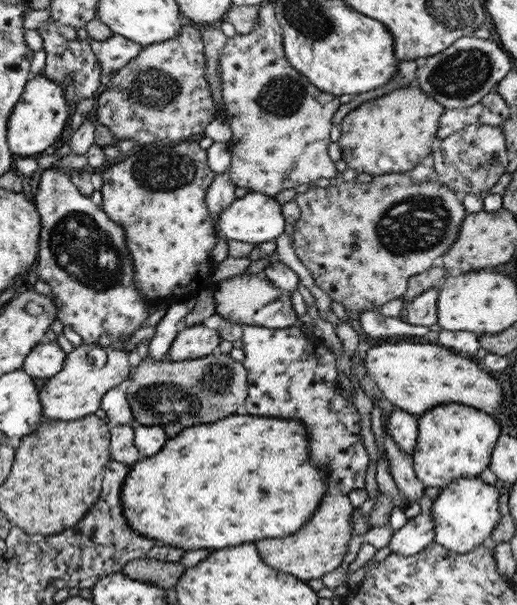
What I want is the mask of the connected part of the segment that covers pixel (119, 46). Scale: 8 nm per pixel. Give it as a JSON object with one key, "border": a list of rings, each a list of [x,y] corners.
{"border":[[[119,34],[104,40],[87,40],[96,62],[100,63],[100,86],[103,87],[119,68],[122,68],[128,61],[138,57],[142,51],[142,45],[128,40]]]}

